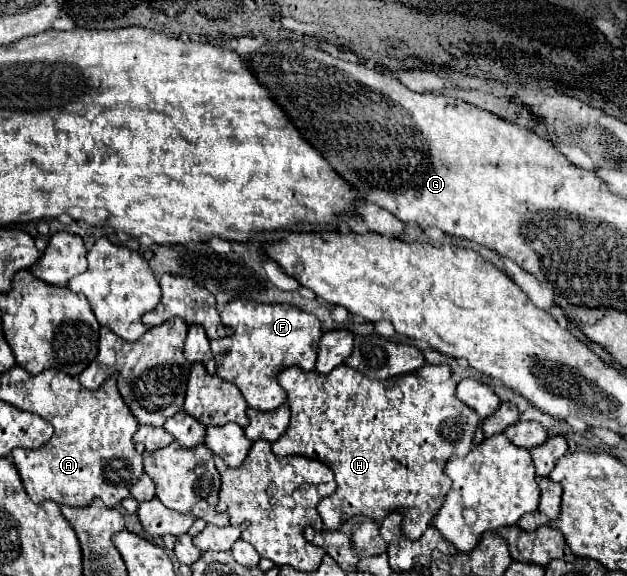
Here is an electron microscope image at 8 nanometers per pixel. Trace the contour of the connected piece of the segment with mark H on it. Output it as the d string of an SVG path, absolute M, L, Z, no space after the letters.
M341 364L329 374L303 372L297 366L285 368L279 376L279 384L287 392L287 404L291 406L291 424L279 440L275 440L273 454L277 456L309 456L327 464L337 482L337 490L319 502L319 516L327 530L339 528L339 522L349 520L355 514L365 514L373 520L383 520L389 512L399 510L405 514L403 532L417 540L435 512L441 508L451 478L445 474L445 462L455 456L465 456L473 446L473 432L477 428L477 414L469 410L457 396L457 382L451 376L447 364L427 364L417 372L397 376L393 380L371 380Z

